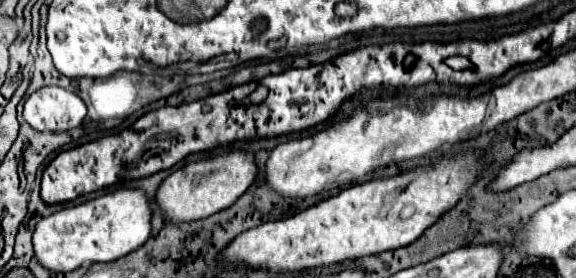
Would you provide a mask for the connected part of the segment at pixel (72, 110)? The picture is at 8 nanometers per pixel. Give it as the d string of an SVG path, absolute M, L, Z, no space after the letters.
M59 86L37 90L23 106L23 118L39 132L67 132L77 128L85 114L85 102L77 94Z

